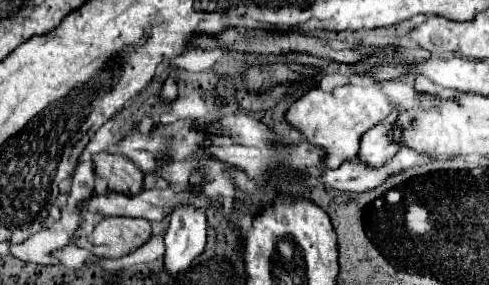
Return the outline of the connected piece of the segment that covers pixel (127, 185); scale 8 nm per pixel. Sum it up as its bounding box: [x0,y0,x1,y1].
[93,152,143,196]

